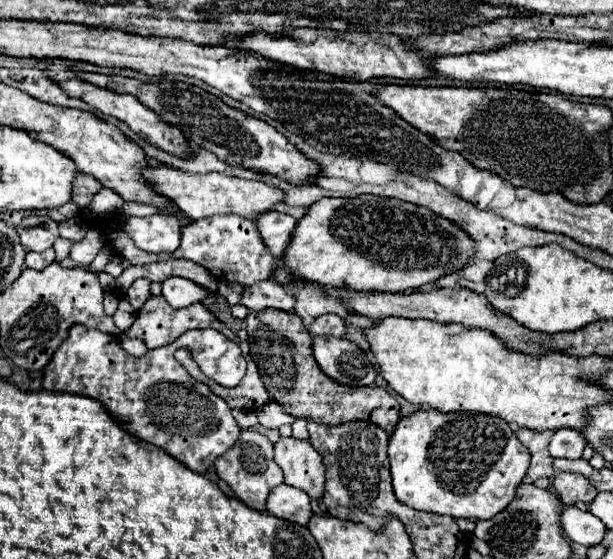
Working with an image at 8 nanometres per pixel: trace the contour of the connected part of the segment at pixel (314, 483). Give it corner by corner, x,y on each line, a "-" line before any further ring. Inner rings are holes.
281,437
275,443
275,461
283,471
285,483
291,487
297,487
301,491
305,491
311,499
321,499
323,491
325,491
325,465
321,461
321,455
313,449
313,445
309,441
301,441
295,437

